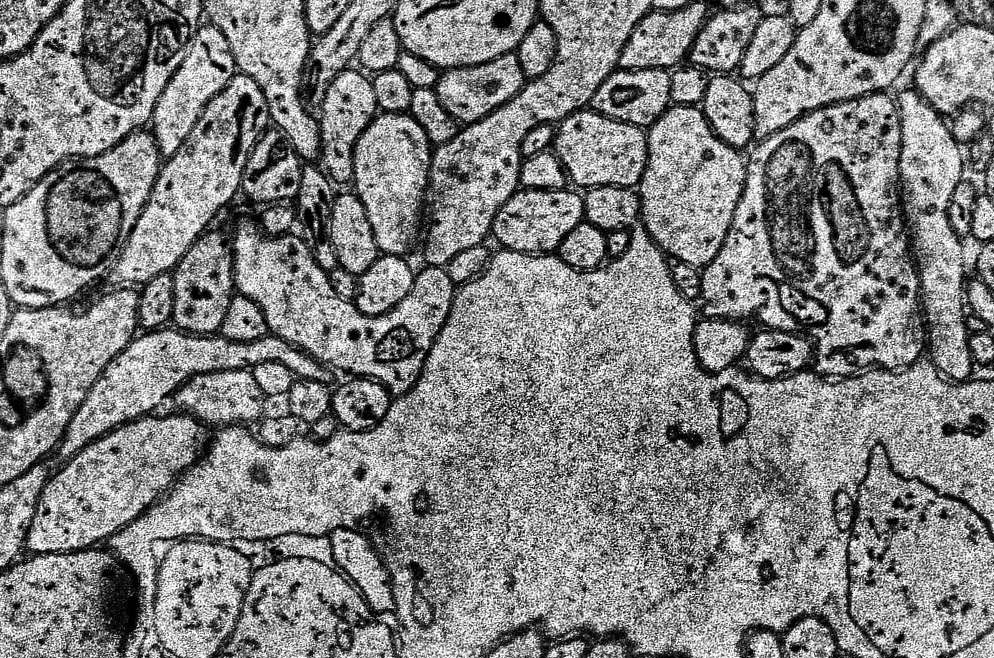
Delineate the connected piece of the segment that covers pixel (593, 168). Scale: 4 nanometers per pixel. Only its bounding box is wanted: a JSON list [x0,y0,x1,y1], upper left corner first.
[554,110,649,190]

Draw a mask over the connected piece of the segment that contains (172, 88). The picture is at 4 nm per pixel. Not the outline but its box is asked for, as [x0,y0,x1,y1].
[151,26,238,158]

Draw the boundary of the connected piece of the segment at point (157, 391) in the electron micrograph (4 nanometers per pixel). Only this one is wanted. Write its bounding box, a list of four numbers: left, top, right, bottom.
[58,326,322,461]

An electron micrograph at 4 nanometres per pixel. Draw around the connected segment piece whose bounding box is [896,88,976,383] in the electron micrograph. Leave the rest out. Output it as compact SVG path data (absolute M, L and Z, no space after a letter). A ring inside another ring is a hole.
M909 88L898 96L896 101L899 106L899 120L902 122L900 178L903 209L912 231L912 245L920 269L921 293L925 296L922 310L932 336L929 353L933 363L945 377L953 383L964 383L975 375L976 363L972 354L972 330L969 330L966 322L966 318L968 319L966 250L954 228L950 214L950 208L964 176L964 156L961 150L963 147L945 117L936 112L915 89Z

